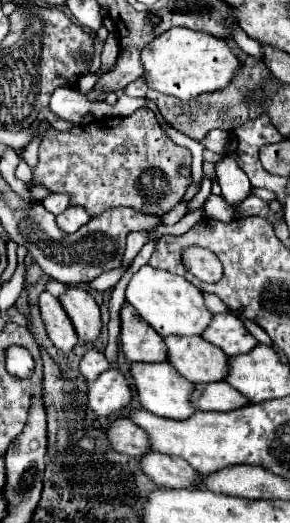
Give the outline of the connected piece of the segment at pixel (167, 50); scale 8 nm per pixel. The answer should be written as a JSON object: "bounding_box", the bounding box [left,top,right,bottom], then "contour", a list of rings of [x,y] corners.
{"bounding_box":[141,27,241,101],"contour":[[[183,27],[169,29],[167,33],[155,37],[155,41],[145,45],[141,61],[145,85],[149,89],[155,89],[163,95],[173,95],[183,101],[225,87],[241,67],[241,61],[231,53],[225,39]]]}

